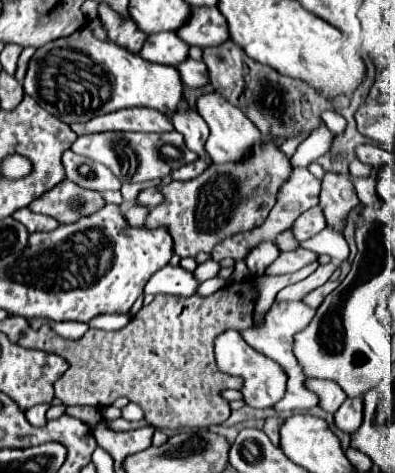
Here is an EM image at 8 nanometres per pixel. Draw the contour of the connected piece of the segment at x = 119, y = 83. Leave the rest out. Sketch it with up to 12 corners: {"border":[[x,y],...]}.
{"border":[[89,26],[37,48],[23,88],[67,124],[133,106],[183,84]]}

